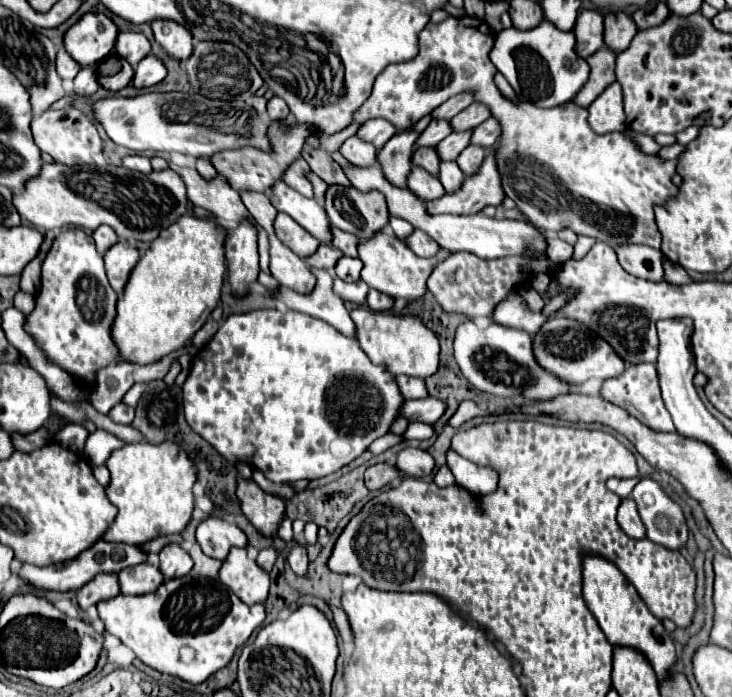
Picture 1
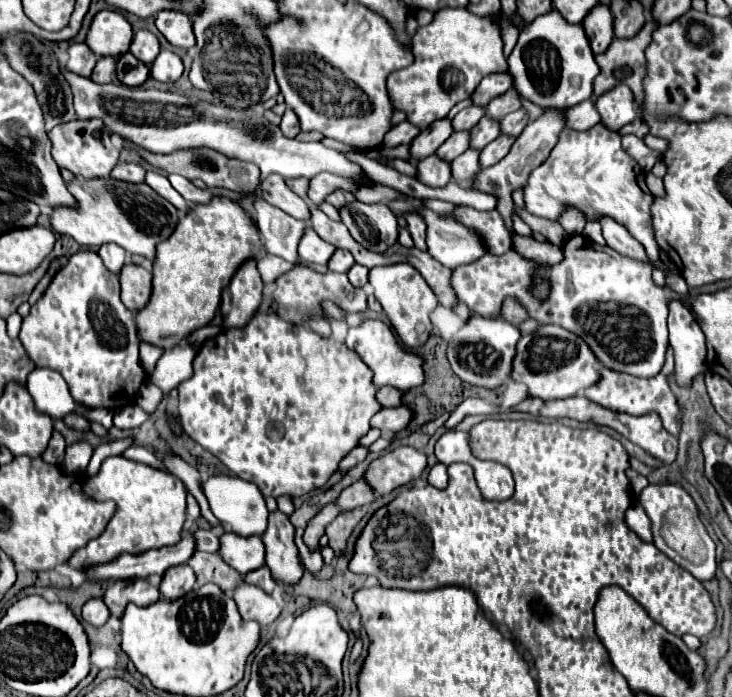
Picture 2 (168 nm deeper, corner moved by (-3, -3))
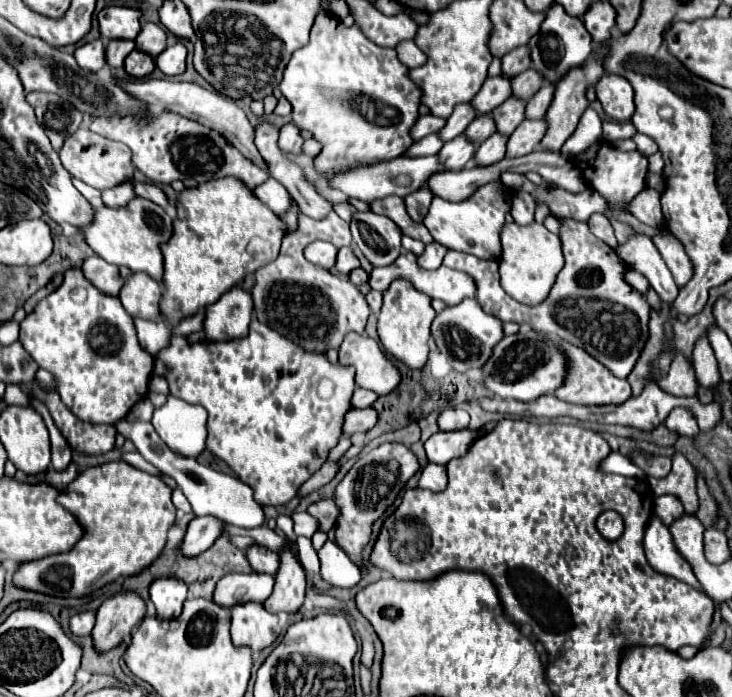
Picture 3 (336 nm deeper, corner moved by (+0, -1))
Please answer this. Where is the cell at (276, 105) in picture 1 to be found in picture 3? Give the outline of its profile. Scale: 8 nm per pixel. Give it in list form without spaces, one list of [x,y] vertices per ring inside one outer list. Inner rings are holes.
[[[287,124],[287,126],[281,128],[279,148],[281,148],[285,154],[289,154],[289,156],[293,156],[293,158],[301,156],[301,144],[303,144],[303,138],[299,136],[299,128],[297,128],[295,124]]]

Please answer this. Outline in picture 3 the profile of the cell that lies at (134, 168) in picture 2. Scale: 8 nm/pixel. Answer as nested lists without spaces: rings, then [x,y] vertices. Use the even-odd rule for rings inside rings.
[[[125,182],[125,186],[117,186],[113,190],[103,192],[103,204],[111,206],[111,208],[119,208],[119,206],[127,206],[127,202],[133,198],[133,184]]]

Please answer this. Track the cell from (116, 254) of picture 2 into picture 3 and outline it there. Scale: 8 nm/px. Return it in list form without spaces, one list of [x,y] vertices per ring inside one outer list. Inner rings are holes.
[[[91,256],[81,266],[83,276],[103,294],[107,296],[119,296],[119,290],[123,286],[123,278],[119,276],[119,268],[105,262],[99,256]]]

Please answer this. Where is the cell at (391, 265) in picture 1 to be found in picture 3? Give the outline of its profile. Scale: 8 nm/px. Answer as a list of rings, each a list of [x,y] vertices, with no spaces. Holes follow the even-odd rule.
[[[397,280],[389,290],[383,294],[383,308],[377,322],[377,334],[387,354],[409,366],[411,370],[423,370],[429,354],[429,326],[435,318],[435,310],[431,306],[431,300],[425,298],[425,294],[417,294],[409,282]]]

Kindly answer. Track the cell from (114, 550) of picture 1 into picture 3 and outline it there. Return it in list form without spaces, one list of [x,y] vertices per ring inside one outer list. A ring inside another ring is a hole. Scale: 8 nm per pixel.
[[[201,516],[193,518],[187,526],[183,546],[185,554],[199,554],[201,550],[209,550],[209,546],[215,544],[215,540],[223,534],[225,522],[215,516]]]

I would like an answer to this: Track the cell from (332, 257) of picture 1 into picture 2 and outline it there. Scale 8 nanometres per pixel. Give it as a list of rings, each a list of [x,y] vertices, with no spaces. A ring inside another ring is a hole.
[[[336,250],[332,254],[332,258],[328,260],[328,270],[332,272],[348,272],[354,264],[354,258],[348,250]]]

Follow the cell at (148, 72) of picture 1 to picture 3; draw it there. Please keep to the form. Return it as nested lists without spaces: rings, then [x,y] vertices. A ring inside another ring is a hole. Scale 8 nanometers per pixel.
[[[181,42],[169,46],[165,52],[161,52],[155,58],[157,68],[165,76],[179,76],[179,74],[183,74],[185,72],[185,60],[187,60],[187,48]]]

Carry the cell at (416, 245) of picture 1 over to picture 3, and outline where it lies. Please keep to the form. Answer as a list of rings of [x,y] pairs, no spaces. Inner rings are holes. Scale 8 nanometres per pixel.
[[[427,186],[421,188],[421,190],[417,190],[417,192],[413,192],[413,194],[409,194],[409,196],[405,196],[405,204],[407,204],[409,216],[411,216],[413,220],[423,222],[427,210],[429,210],[429,206],[431,206],[433,196],[435,196],[435,194],[433,194],[431,188],[427,188]]]

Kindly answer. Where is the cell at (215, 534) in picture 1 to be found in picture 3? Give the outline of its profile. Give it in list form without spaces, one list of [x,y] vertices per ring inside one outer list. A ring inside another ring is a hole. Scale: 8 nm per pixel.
[[[253,546],[247,550],[249,554],[249,564],[253,564],[255,572],[263,572],[263,574],[271,574],[275,576],[279,570],[279,554],[263,548],[263,546]]]

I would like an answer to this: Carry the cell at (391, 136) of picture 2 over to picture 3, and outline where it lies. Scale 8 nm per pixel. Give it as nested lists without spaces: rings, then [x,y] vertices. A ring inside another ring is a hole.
[[[421,116],[417,120],[417,124],[413,126],[411,134],[413,134],[413,140],[421,140],[425,138],[427,134],[435,134],[439,132],[443,126],[445,126],[445,118],[439,118],[439,116]]]

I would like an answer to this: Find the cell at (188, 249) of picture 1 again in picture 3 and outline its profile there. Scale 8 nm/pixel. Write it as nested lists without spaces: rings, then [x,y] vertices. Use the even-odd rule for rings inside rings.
[[[233,176],[185,188],[179,192],[175,206],[177,220],[173,222],[173,238],[163,246],[165,292],[161,300],[161,314],[165,314],[171,324],[217,302],[223,292],[243,282],[247,274],[273,262],[287,230],[285,222],[257,200],[245,182]],[[253,238],[259,238],[265,246],[261,250],[261,260],[247,250]]]

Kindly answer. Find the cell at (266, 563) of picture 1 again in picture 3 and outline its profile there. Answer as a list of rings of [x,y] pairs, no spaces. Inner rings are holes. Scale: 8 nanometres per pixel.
[[[227,574],[217,582],[213,602],[227,610],[243,602],[263,602],[273,592],[273,584],[275,578],[269,574]]]

